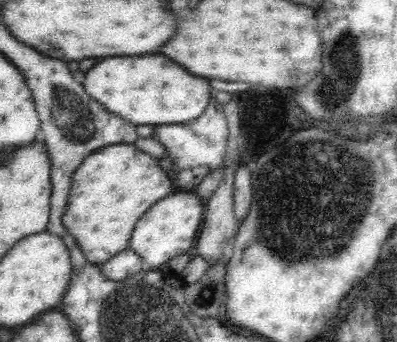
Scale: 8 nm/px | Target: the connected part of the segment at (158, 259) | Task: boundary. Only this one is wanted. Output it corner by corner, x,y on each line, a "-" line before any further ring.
176,190
138,218
140,222
136,222
136,230
132,232
129,250
142,257
146,269
165,269
168,260
187,253
194,246
203,213
204,206
196,193

